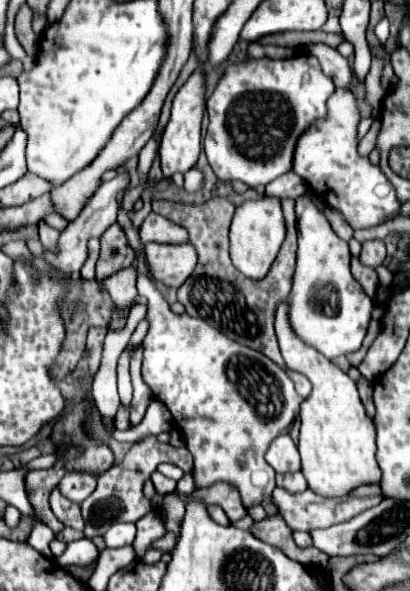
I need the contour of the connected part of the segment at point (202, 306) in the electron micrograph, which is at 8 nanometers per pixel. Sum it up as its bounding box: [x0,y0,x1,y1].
[153,197,297,367]

